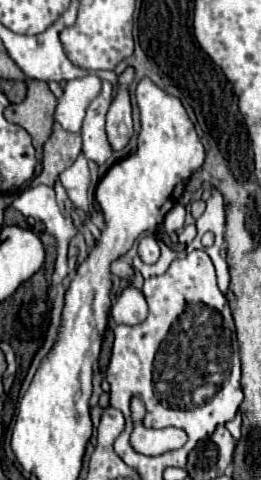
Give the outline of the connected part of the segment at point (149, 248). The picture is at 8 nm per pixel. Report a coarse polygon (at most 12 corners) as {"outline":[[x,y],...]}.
{"outline":[[151,237],[139,241],[143,263],[159,259],[159,245]]}

